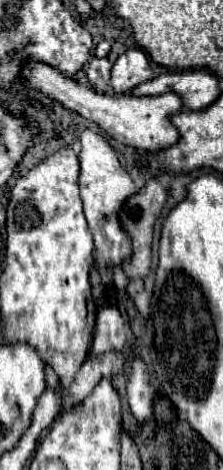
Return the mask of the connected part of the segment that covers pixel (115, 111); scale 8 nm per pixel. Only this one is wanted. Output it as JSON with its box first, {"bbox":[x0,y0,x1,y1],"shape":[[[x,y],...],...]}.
{"bbox":[24,62,182,150],"shape":[[[30,62],[24,68],[26,82],[32,90],[42,92],[54,102],[60,102],[62,106],[82,114],[86,120],[98,124],[108,136],[116,138],[122,144],[134,146],[136,150],[162,150],[178,142],[178,130],[170,122],[170,114],[176,114],[182,110],[182,100],[174,94],[162,94],[162,96],[106,96],[96,94],[94,90],[74,82],[72,78],[66,78],[52,66],[46,66],[42,62]]]}

